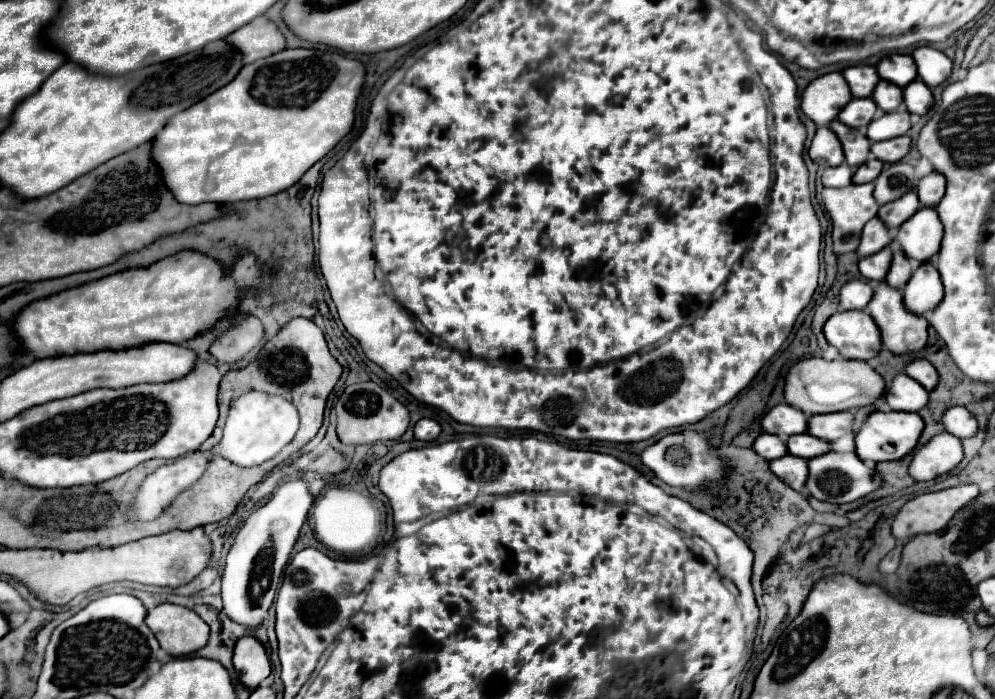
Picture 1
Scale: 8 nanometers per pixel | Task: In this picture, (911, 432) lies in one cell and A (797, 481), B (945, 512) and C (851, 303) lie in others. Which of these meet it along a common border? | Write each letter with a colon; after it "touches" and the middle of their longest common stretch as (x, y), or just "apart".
A: apart
B: apart
C: apart

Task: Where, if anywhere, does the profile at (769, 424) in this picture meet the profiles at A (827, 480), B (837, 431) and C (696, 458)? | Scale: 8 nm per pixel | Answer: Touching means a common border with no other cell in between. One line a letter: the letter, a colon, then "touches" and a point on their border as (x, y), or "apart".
A: apart
B: touches (806, 424)
C: apart

